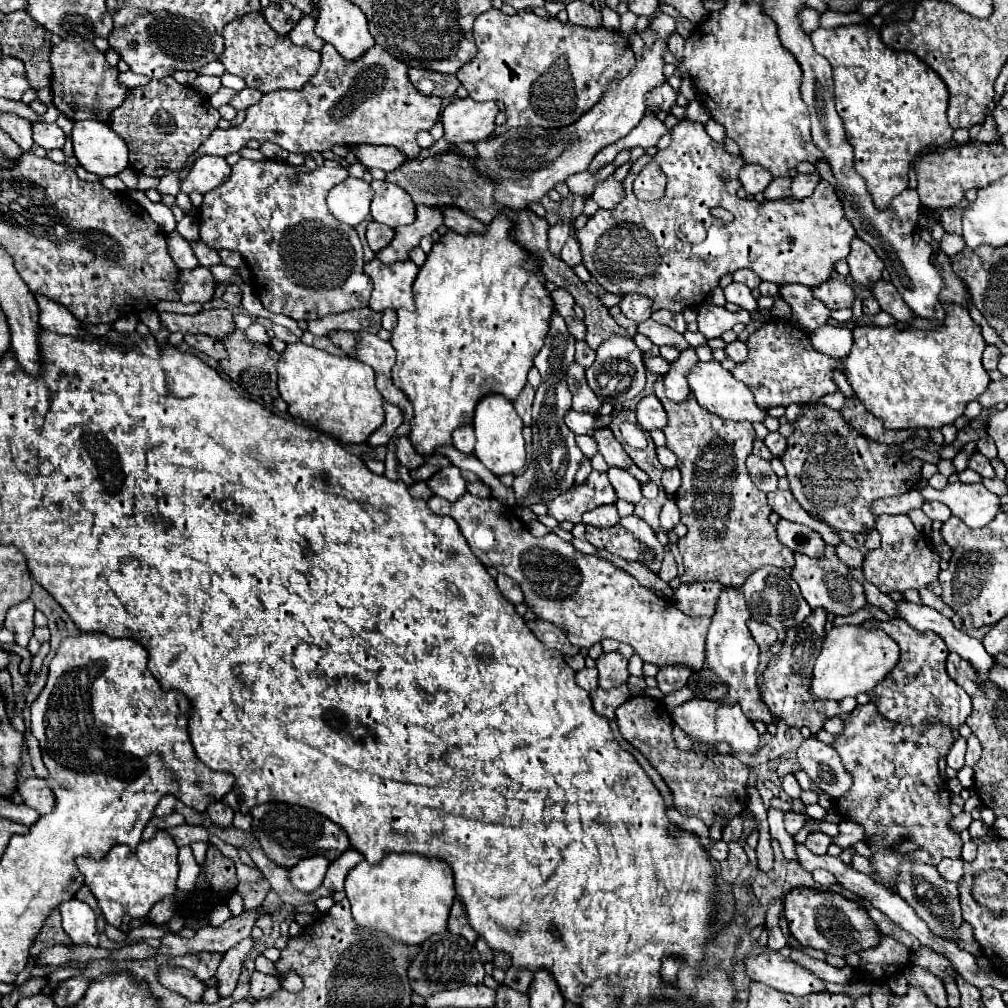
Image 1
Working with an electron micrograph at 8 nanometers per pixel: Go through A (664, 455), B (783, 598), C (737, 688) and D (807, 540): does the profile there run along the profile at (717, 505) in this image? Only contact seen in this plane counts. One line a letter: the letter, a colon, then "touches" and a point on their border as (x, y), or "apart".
A: touches (674, 454)
B: touches (759, 568)
C: touches (732, 586)
D: touches (781, 542)

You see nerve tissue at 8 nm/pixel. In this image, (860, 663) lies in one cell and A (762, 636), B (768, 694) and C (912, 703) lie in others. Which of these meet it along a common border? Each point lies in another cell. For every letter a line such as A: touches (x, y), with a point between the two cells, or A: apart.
A: apart
B: touches (811, 678)
C: touches (894, 642)

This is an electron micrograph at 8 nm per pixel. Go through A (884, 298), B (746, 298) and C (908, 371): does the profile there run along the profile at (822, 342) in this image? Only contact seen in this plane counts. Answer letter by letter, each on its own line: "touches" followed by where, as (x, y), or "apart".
A: apart
B: apart
C: touches (851, 346)

